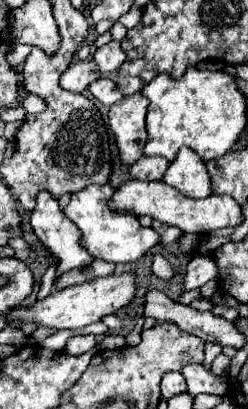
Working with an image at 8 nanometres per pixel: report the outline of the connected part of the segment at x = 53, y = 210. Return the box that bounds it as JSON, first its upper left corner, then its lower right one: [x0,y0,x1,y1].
[31,190,93,274]

